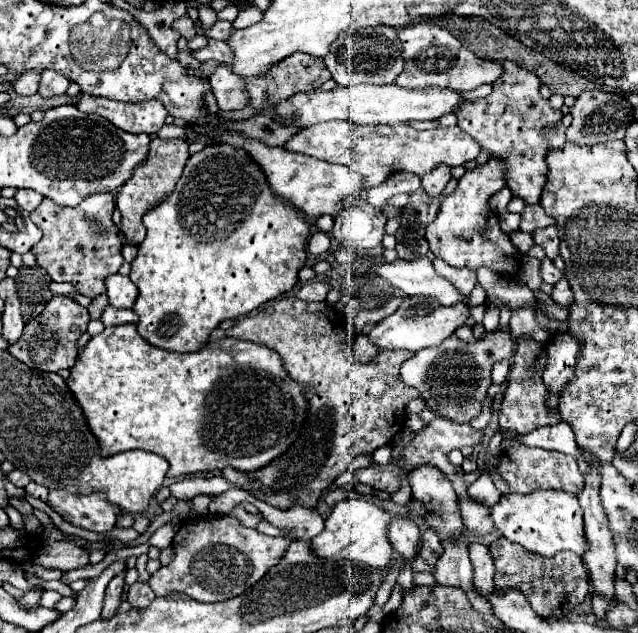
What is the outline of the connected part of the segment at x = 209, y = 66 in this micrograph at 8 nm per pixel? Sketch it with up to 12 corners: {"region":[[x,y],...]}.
{"region":[[203,62],[199,70],[187,68],[185,72],[197,78],[209,78],[223,62]]}

